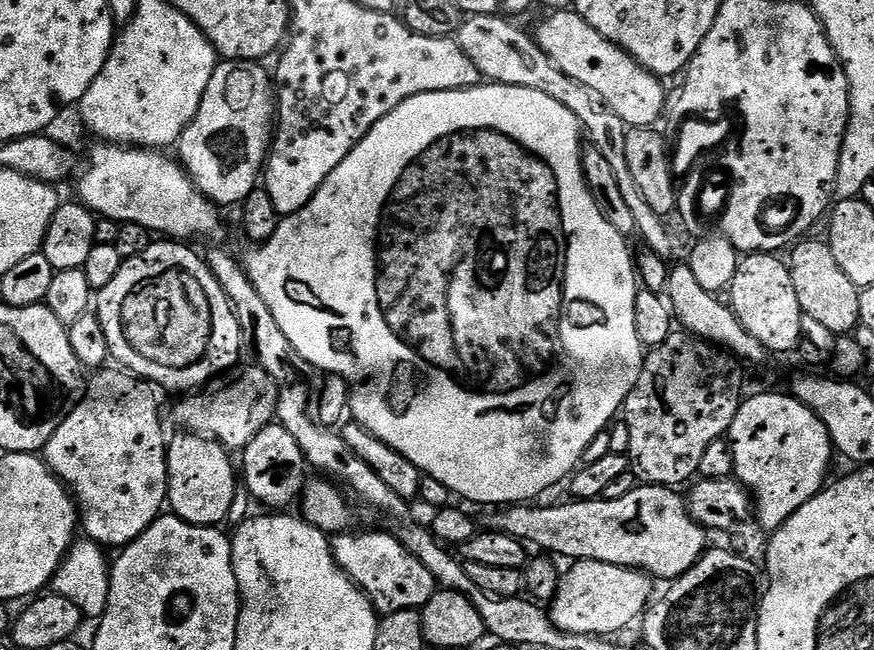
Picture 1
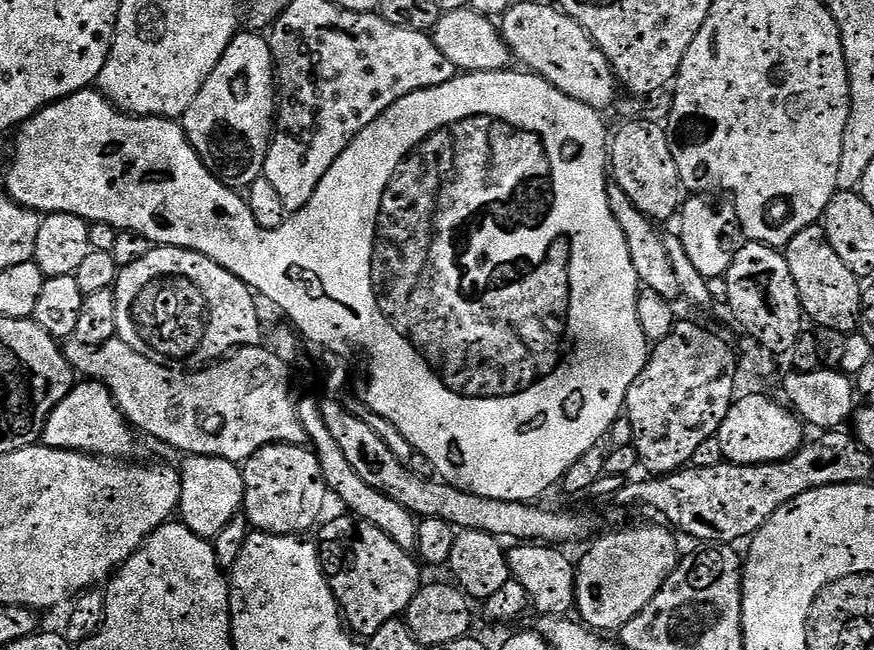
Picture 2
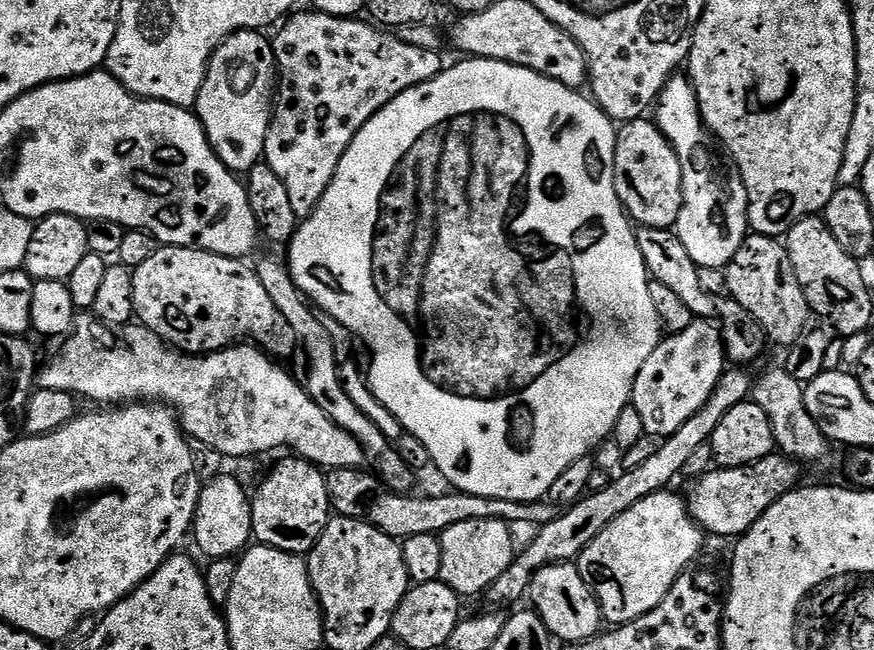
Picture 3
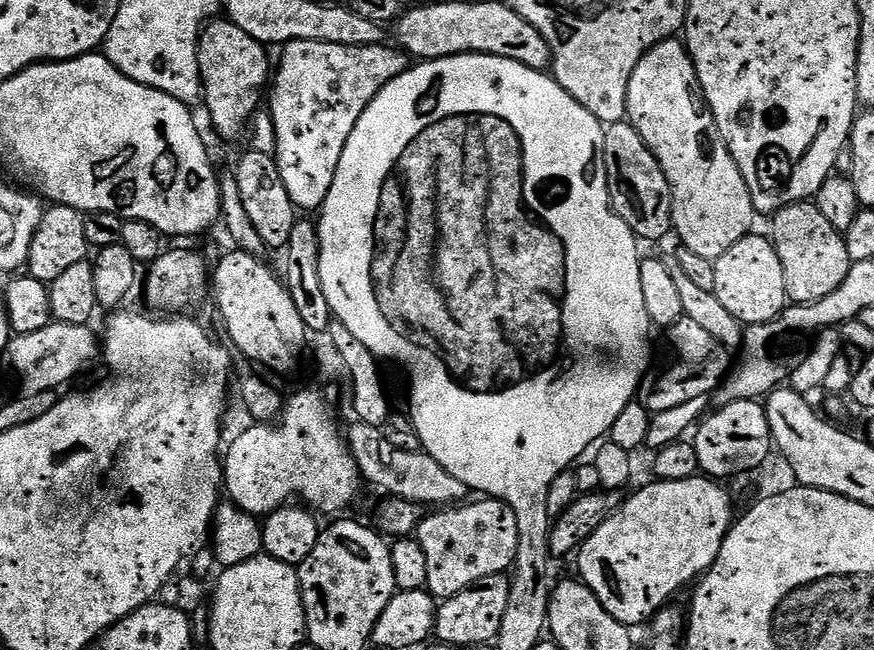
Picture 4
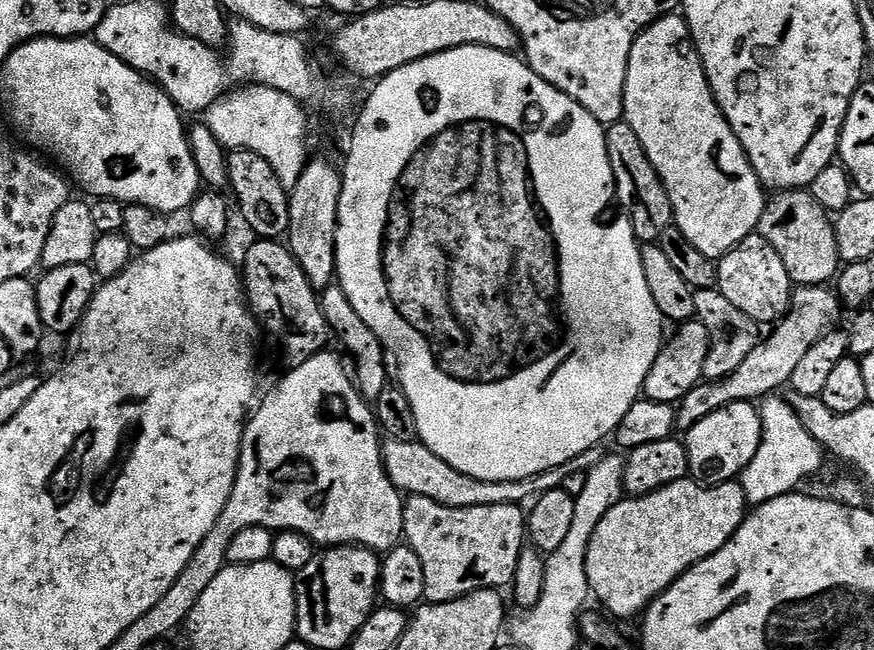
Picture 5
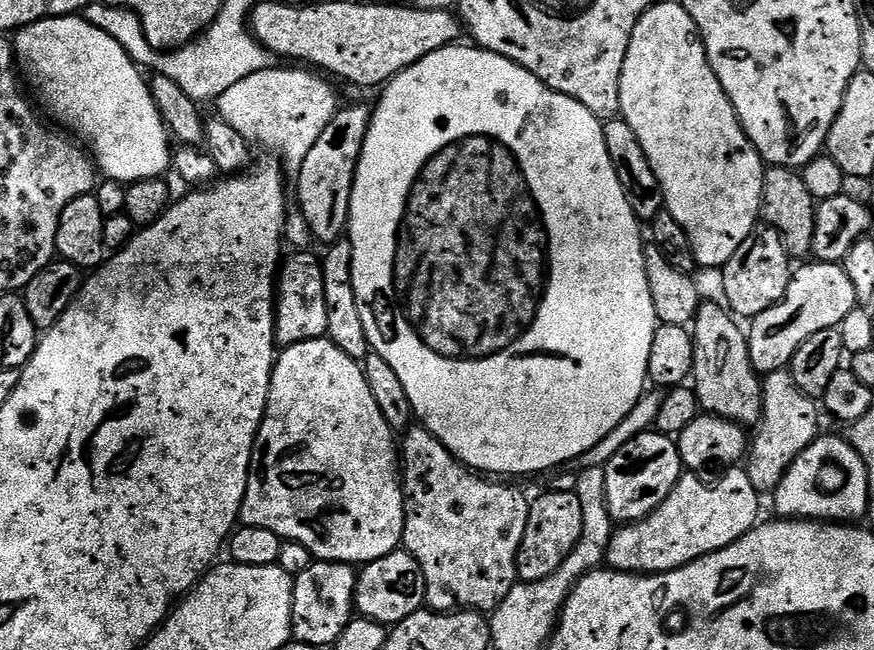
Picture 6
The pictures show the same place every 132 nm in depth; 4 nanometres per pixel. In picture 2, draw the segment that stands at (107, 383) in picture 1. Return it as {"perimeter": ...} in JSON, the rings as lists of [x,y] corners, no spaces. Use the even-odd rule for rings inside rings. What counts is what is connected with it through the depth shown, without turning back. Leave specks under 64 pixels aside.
{"perimeter":[[[85,379],[77,383],[50,414],[42,444],[46,448],[87,452],[90,456],[128,458],[132,452],[132,435],[134,429],[120,411],[112,391],[96,380]]]}

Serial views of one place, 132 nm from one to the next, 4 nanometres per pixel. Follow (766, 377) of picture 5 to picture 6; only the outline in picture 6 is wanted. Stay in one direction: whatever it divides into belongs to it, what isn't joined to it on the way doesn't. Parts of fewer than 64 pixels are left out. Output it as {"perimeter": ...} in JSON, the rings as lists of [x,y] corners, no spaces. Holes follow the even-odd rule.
{"perimeter":[[[811,261],[793,271],[787,292],[774,306],[751,319],[748,328],[748,349],[752,365],[762,376],[789,367],[794,354],[806,339],[819,331],[839,327],[858,306],[856,287],[841,263]]]}

